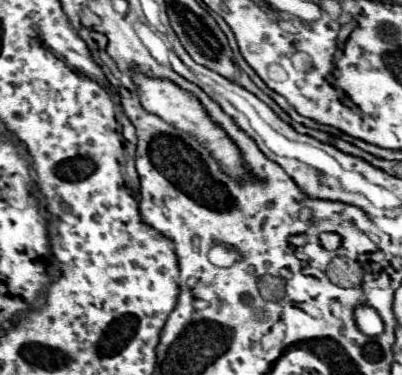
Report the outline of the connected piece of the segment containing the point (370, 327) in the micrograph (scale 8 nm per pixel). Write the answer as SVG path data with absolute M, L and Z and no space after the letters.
M358 307L356 313L354 313L354 317L356 317L358 329L360 329L362 333L370 335L370 337L380 335L382 329L384 329L384 323L382 323L380 315L378 315L372 307Z

